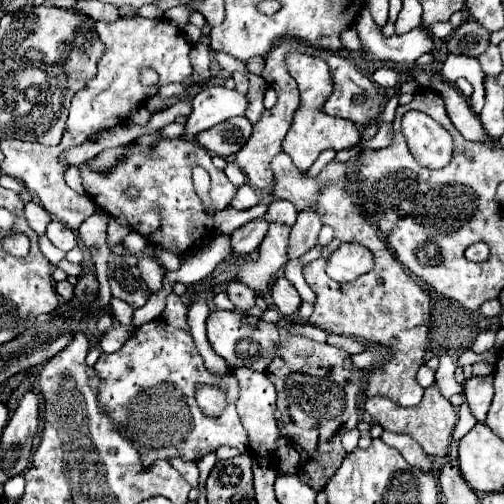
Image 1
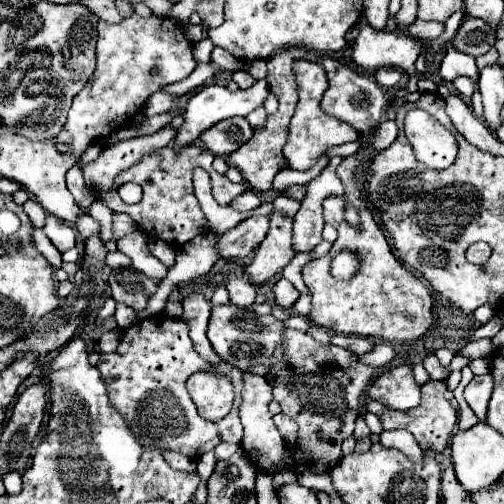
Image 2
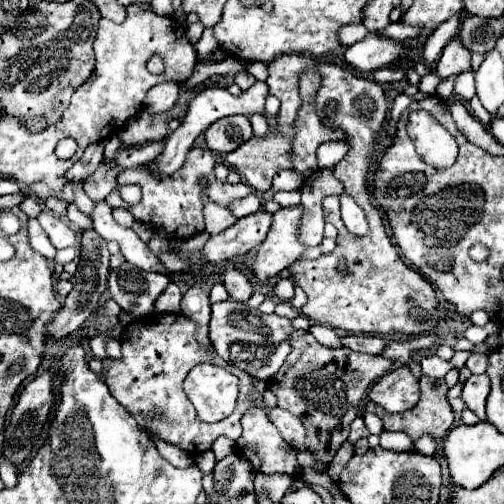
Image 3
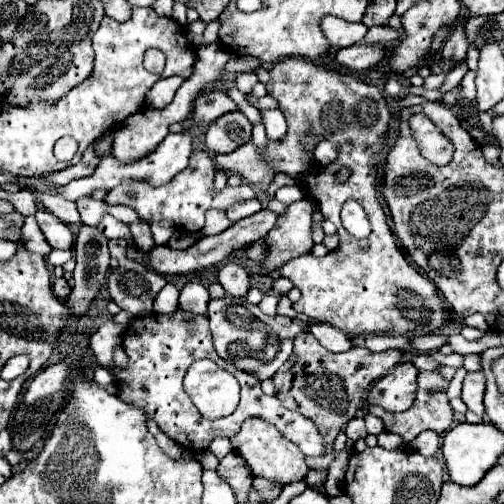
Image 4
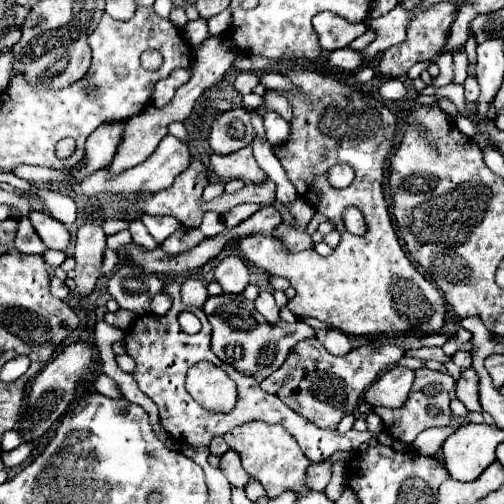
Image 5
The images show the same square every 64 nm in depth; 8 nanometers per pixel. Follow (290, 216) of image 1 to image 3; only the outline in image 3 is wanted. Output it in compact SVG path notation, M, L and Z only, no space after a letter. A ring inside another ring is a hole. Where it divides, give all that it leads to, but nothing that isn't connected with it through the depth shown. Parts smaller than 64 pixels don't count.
M290 190L290 192L276 192L274 194L274 200L282 206L282 208L288 208L288 206L296 206L300 204L300 190Z

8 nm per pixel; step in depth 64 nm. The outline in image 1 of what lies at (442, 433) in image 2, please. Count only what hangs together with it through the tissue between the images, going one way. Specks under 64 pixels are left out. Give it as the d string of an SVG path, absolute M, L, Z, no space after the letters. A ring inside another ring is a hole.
M436 382L424 390L422 402L414 408L400 408L400 406L392 404L388 398L368 398L364 408L372 418L378 420L378 424L384 430L410 434L422 446L422 450L426 454L430 454L430 456L446 456L448 454L448 446L452 444L452 430L458 422L458 414L454 410L454 406L440 394Z

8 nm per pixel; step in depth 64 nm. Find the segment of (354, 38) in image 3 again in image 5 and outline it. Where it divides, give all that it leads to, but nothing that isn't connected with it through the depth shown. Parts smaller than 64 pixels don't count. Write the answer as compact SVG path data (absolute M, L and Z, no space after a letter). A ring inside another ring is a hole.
M320 12L312 20L314 29L318 33L322 52L332 52L336 48L346 48L354 38L366 32L364 22L348 22L332 12Z

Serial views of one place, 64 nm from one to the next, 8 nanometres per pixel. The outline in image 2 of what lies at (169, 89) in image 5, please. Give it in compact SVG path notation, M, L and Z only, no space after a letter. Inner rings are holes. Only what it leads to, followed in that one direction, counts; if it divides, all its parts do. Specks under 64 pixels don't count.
M158 90L156 94L150 94L146 104L144 104L144 116L154 116L154 114L164 114L170 112L174 106L174 94L168 94L164 90Z

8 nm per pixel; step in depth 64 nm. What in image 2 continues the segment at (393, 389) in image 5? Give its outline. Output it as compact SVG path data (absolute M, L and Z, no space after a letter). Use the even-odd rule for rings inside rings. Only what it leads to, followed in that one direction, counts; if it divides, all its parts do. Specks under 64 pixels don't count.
M398 366L398 368L392 368L392 370L380 374L374 380L372 388L368 390L368 396L372 400L382 402L390 410L410 410L410 408L416 408L420 404L420 386L416 384L416 380L412 376L412 366Z

